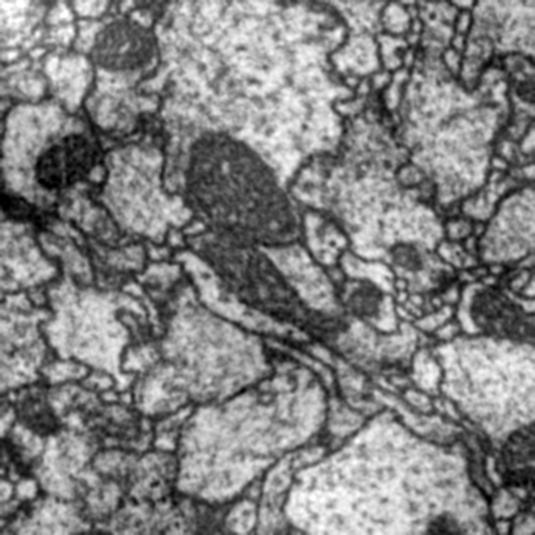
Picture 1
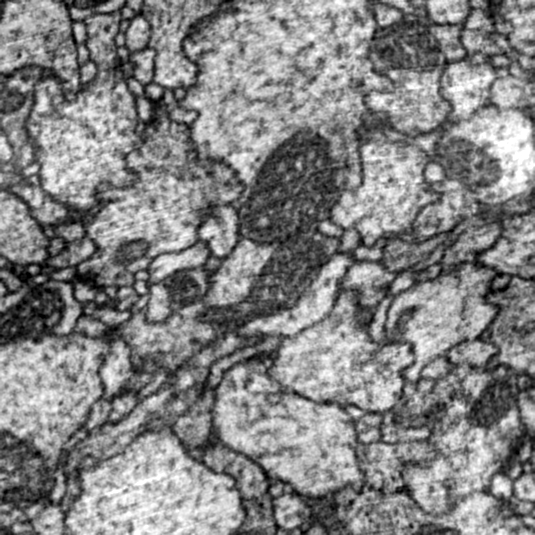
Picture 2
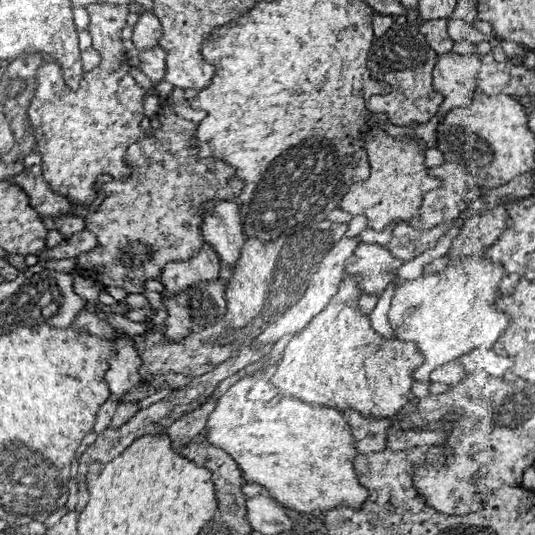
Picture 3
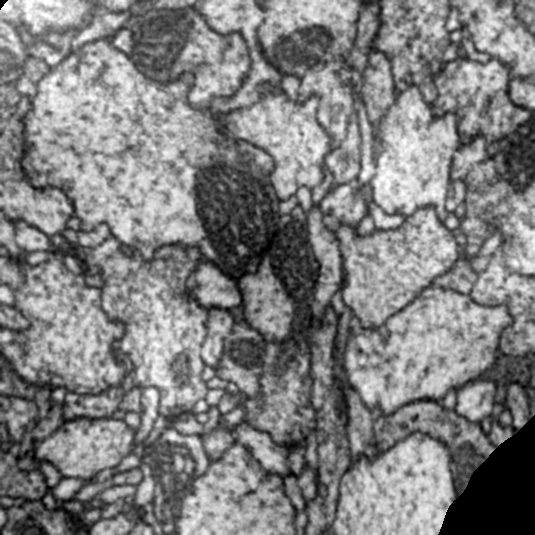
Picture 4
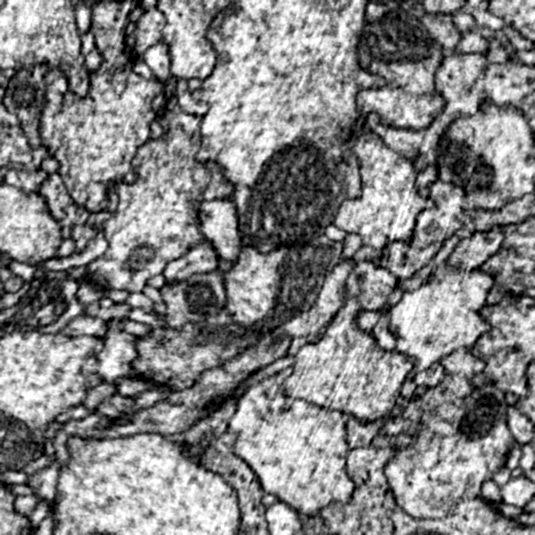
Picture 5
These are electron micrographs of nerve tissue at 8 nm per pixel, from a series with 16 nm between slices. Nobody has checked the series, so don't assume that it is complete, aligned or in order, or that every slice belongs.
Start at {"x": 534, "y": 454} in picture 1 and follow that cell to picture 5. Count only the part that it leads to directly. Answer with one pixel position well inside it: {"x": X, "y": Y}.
{"x": 19, "y": 382}

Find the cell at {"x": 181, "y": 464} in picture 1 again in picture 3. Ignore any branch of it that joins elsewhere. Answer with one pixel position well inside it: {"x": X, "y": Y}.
{"x": 298, "y": 451}

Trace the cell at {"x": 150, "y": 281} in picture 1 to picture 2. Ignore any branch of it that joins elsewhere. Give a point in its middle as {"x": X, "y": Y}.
{"x": 372, "y": 281}

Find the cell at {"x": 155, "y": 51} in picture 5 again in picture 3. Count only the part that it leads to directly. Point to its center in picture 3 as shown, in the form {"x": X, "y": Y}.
{"x": 152, "y": 62}

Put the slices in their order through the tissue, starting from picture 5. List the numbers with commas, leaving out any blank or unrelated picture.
5, 4, 3, 2, 1

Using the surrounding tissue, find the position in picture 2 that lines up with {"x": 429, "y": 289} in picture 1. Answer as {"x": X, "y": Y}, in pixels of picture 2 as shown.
{"x": 107, "y": 283}

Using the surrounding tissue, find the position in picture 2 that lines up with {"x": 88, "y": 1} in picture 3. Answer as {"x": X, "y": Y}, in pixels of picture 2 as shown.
{"x": 85, "y": 14}

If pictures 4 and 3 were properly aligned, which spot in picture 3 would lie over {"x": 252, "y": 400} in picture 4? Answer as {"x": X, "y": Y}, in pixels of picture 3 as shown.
{"x": 163, "y": 338}

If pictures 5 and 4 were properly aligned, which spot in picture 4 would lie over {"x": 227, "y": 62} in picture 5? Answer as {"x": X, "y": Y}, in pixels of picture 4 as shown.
{"x": 73, "y": 185}

